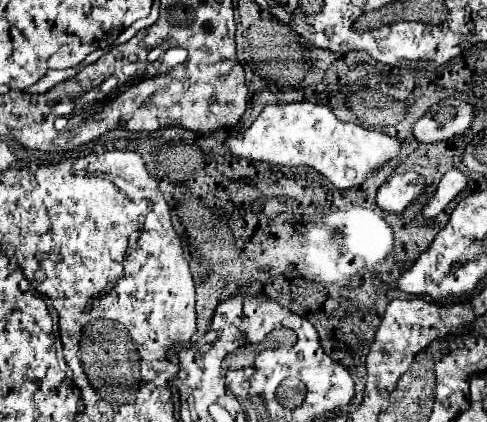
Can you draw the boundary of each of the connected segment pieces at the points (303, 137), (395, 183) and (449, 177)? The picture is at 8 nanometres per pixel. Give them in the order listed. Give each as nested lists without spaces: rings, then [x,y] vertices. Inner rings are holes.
[[[312,102],[266,106],[246,134],[228,138],[228,146],[234,156],[246,160],[262,160],[282,166],[310,166],[340,190],[364,184],[402,150],[398,138],[366,130],[358,124],[340,122],[330,108]]]
[[[416,172],[406,174],[394,174],[386,184],[380,186],[376,202],[386,212],[402,214],[422,192],[426,190],[424,176]]]
[[[450,170],[442,176],[436,194],[430,198],[430,202],[422,208],[424,218],[436,218],[440,212],[444,212],[448,208],[448,204],[466,188],[470,186],[470,180],[466,174],[462,174],[460,170]]]

